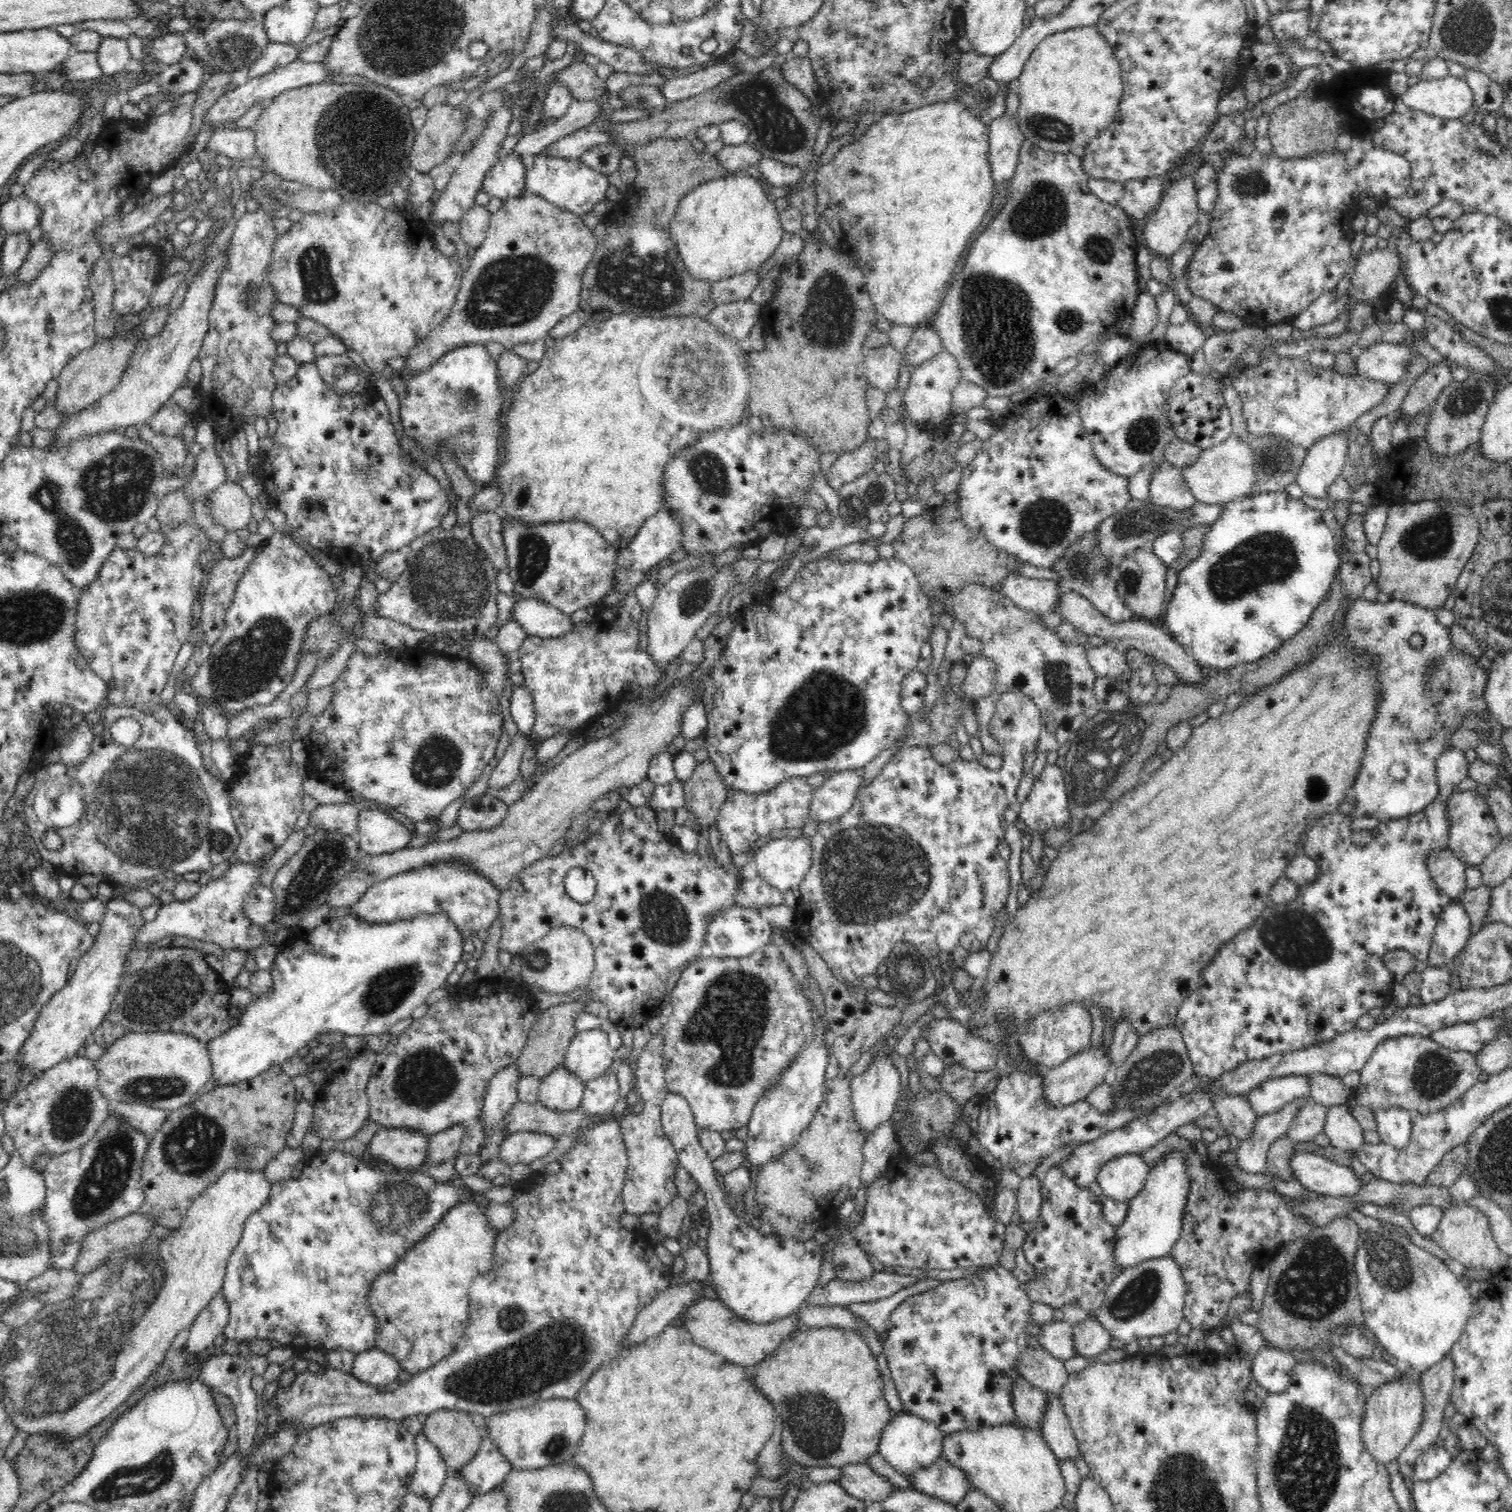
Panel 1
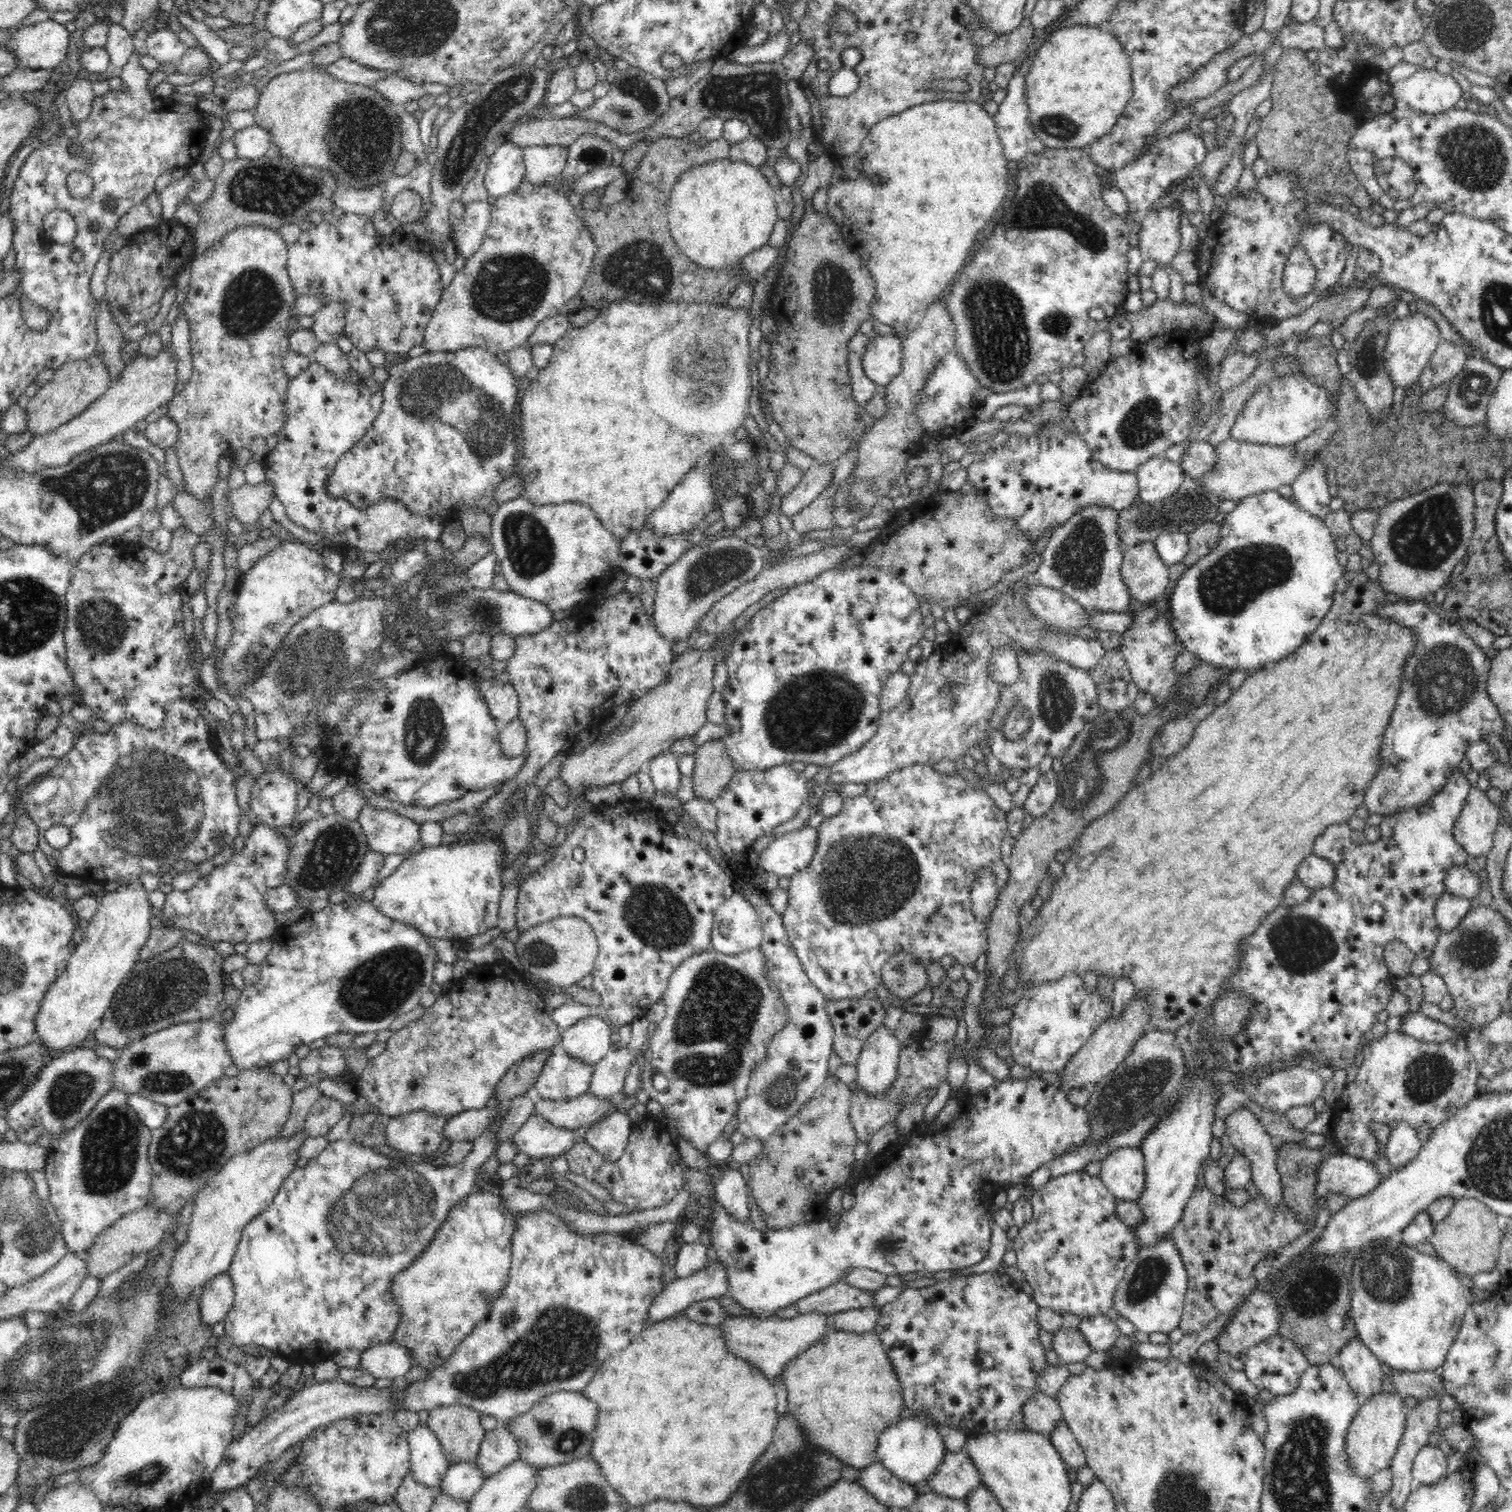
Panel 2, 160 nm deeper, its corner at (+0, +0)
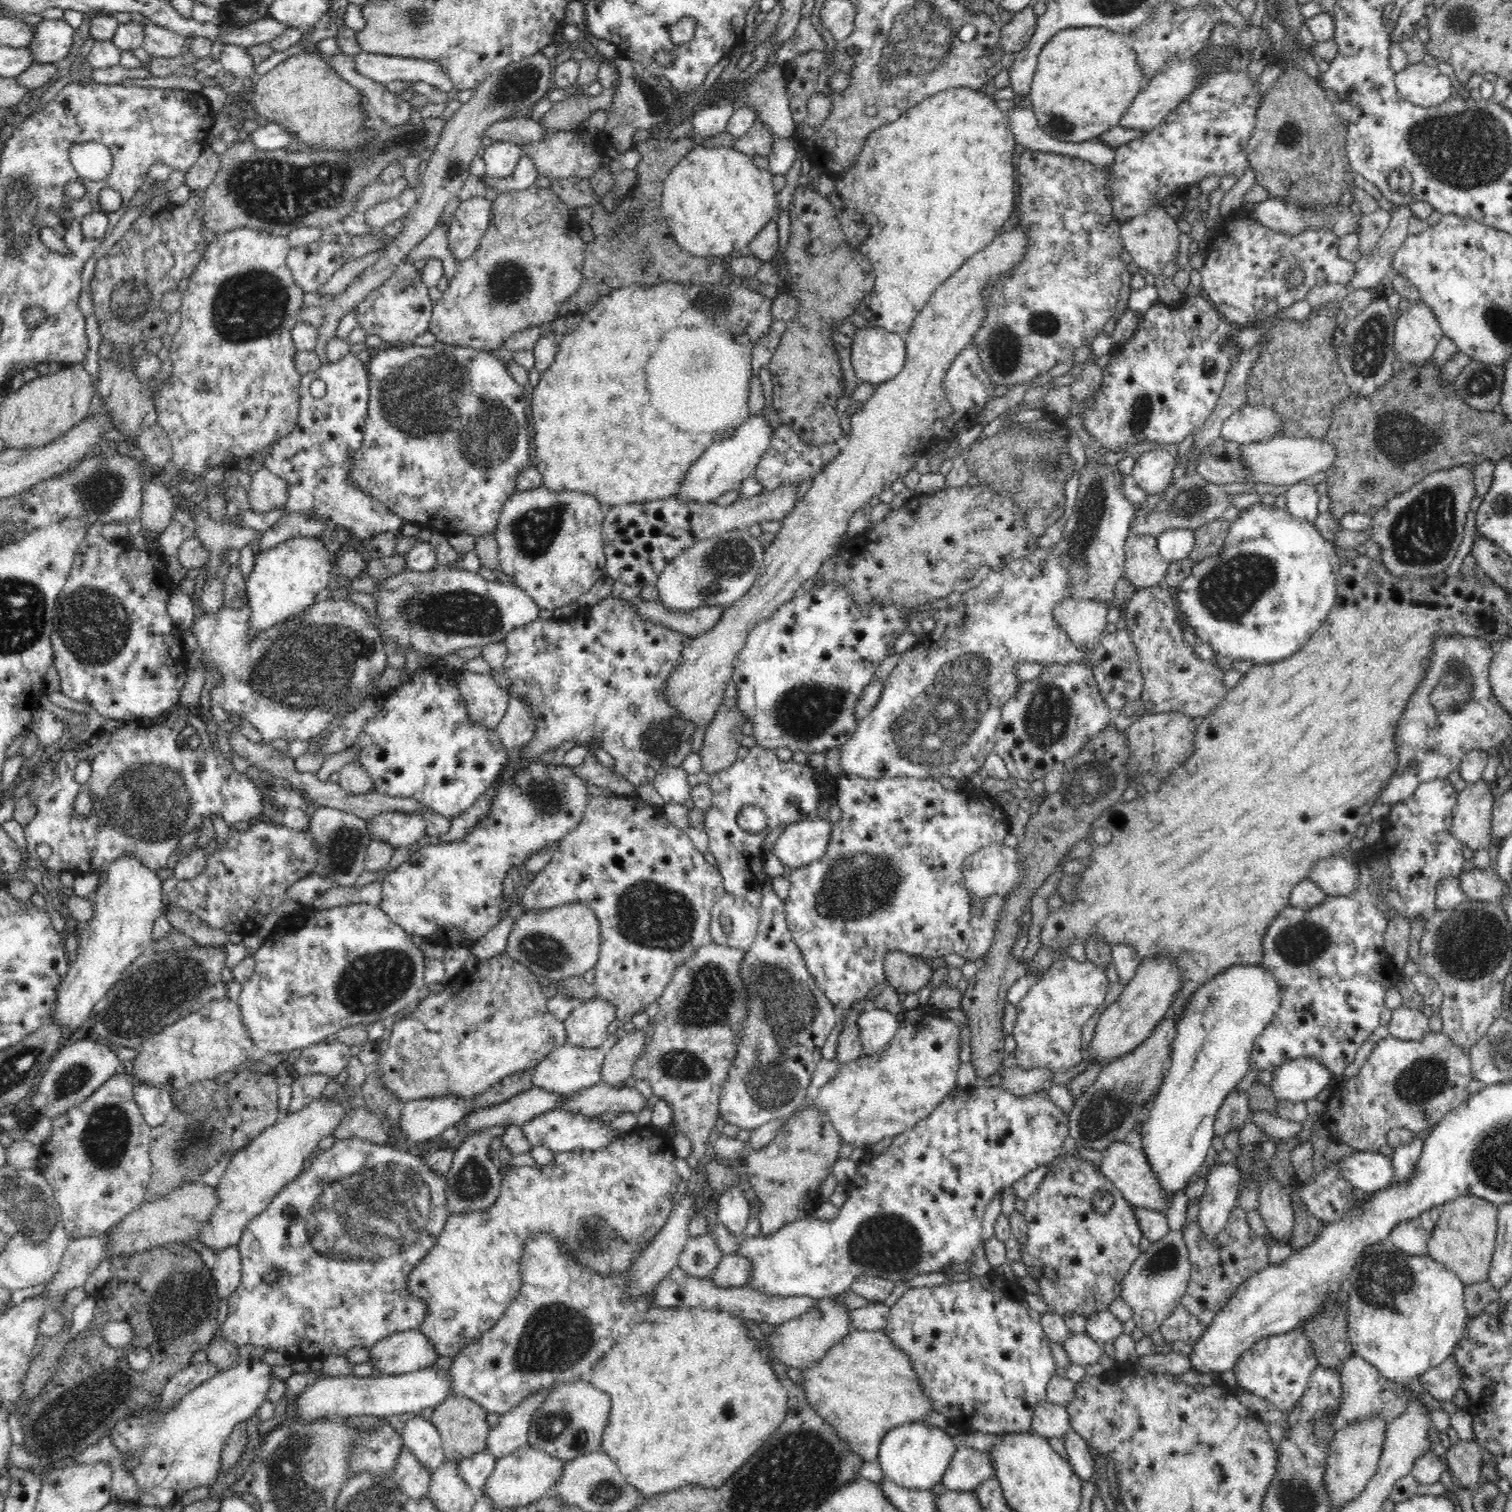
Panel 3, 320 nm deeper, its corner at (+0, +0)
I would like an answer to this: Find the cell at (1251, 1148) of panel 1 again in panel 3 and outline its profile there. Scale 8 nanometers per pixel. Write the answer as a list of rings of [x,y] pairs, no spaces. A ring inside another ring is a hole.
[[[1234,1163],[1218,1164],[1205,1178],[1204,1194],[1199,1202],[1197,1223],[1208,1242],[1216,1238],[1237,1206],[1240,1171]]]

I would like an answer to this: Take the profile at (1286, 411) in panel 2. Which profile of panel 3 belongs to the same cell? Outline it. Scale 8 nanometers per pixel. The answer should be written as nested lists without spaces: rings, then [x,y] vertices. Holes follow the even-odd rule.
[[[1248,404],[1224,422],[1221,437],[1239,445],[1266,442],[1282,433],[1284,421],[1272,409],[1254,408]]]

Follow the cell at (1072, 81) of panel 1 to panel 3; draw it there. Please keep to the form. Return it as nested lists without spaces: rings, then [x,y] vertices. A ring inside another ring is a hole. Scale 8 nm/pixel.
[[[1078,27],[1078,28],[1067,28],[1057,32],[1042,48],[1039,54],[1039,61],[1036,67],[1036,72],[1033,76],[1031,84],[1031,92],[1029,99],[1031,100],[1030,107],[1037,116],[1037,121],[1040,123],[1040,127],[1044,132],[1056,137],[1057,139],[1063,140],[1064,142],[1081,143],[1084,141],[1097,140],[1097,137],[1103,132],[1110,130],[1113,126],[1119,124],[1120,119],[1126,109],[1131,105],[1134,97],[1141,91],[1142,82],[1144,82],[1144,71],[1142,67],[1138,65],[1138,59],[1136,59],[1136,52],[1132,49],[1131,44],[1126,37],[1121,33],[1114,32],[1106,27]]]

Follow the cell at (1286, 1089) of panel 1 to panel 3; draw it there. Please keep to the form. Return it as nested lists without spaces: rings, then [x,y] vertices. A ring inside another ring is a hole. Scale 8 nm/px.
[[[1314,1058],[1287,1060],[1272,1070],[1272,1093],[1277,1099],[1306,1102],[1316,1099],[1324,1088],[1332,1087],[1333,1075]]]

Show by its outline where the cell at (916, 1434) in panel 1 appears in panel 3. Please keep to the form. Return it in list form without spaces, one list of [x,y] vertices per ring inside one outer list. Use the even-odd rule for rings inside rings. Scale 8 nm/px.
[[[916,1421],[890,1429],[879,1447],[879,1462],[883,1476],[891,1479],[902,1488],[910,1490],[928,1490],[942,1483],[948,1470],[948,1464],[957,1451],[957,1444],[950,1434],[940,1427],[927,1422]]]

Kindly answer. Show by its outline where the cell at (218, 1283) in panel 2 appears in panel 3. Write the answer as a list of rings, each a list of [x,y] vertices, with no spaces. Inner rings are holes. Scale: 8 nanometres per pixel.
[[[238,1245],[229,1246],[218,1251],[212,1271],[212,1277],[216,1281],[216,1293],[220,1301],[229,1296],[241,1283],[242,1261],[240,1261],[240,1249]]]

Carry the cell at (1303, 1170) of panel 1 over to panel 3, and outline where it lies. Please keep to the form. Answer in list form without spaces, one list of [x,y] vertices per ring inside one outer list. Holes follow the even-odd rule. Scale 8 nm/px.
[[[1357,1151],[1338,1161],[1340,1175],[1363,1193],[1386,1190],[1394,1183],[1394,1165],[1390,1156],[1379,1151]]]

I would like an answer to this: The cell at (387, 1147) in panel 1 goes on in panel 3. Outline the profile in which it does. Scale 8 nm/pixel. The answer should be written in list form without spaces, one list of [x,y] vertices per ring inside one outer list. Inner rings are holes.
[[[458,1095],[421,1098],[408,1102],[402,1108],[402,1127],[408,1144],[432,1140],[446,1128],[456,1125],[469,1113],[467,1100]]]

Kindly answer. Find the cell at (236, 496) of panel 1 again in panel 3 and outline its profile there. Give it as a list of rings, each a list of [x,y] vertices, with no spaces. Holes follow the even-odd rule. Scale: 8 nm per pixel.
[[[266,467],[252,475],[248,492],[252,514],[280,510],[289,498],[289,485]]]

